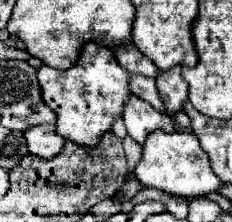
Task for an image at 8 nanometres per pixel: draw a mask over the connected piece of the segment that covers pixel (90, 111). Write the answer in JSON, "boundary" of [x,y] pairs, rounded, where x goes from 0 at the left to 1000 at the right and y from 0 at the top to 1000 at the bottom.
{"boundary":[[[375,189],[332,288],[297,315],[237,315],[185,288],[168,306],[168,387],[185,459],[246,514],[246,604],[349,658],[409,658],[530,505],[539,441],[556,441],[556,324],[522,306],[478,225],[418,189]]]}

